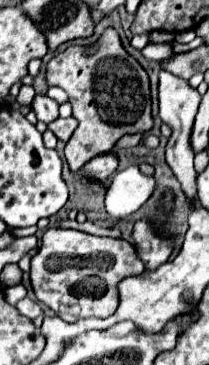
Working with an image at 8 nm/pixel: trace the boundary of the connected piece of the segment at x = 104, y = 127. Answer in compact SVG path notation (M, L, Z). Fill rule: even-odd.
M113 27L105 29L93 45L69 45L47 63L47 83L59 85L69 95L73 117L79 121L65 145L71 171L79 171L95 155L107 153L127 133L145 133L153 127L147 71L131 57ZM87 49L95 49L87 53Z

